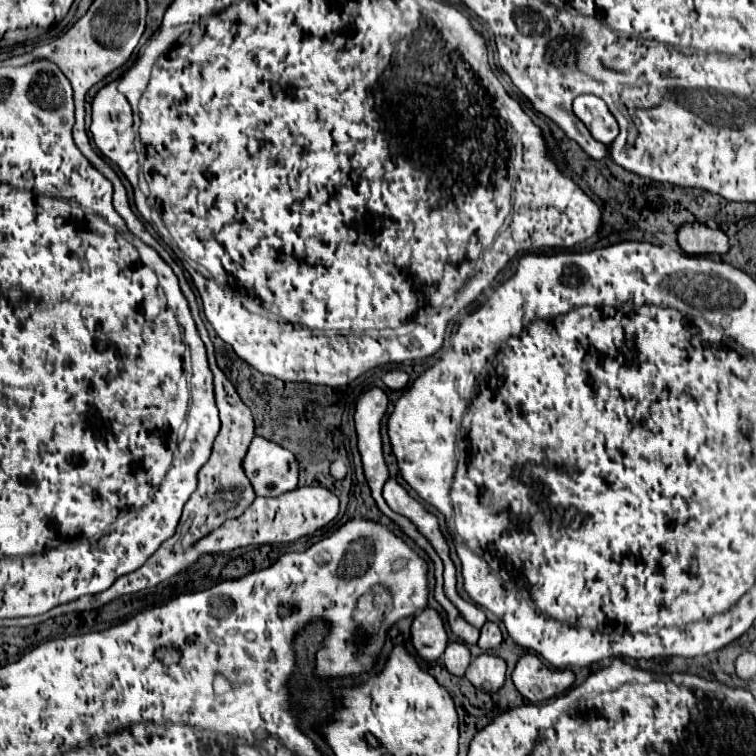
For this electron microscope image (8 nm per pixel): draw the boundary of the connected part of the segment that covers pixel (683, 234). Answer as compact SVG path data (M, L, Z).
M705 223L683 225L677 233L679 245L689 255L725 255L729 251L727 235Z

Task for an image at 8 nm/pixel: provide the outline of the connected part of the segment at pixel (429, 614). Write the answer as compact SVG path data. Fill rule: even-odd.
M423 609L411 625L411 643L423 661L435 661L447 647L447 631L443 619L433 609Z

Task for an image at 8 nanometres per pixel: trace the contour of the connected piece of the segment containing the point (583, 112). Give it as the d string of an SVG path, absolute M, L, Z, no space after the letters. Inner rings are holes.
M579 95L573 101L573 113L601 143L611 143L619 133L615 117L609 113L607 105L595 95Z

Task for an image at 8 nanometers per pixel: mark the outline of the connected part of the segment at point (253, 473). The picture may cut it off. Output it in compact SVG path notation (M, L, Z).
M253 437L241 467L245 467L245 477L249 479L249 483L253 483L253 491L257 497L277 497L277 495L283 495L285 491L293 491L297 487L299 469L297 469L295 455L263 437Z

